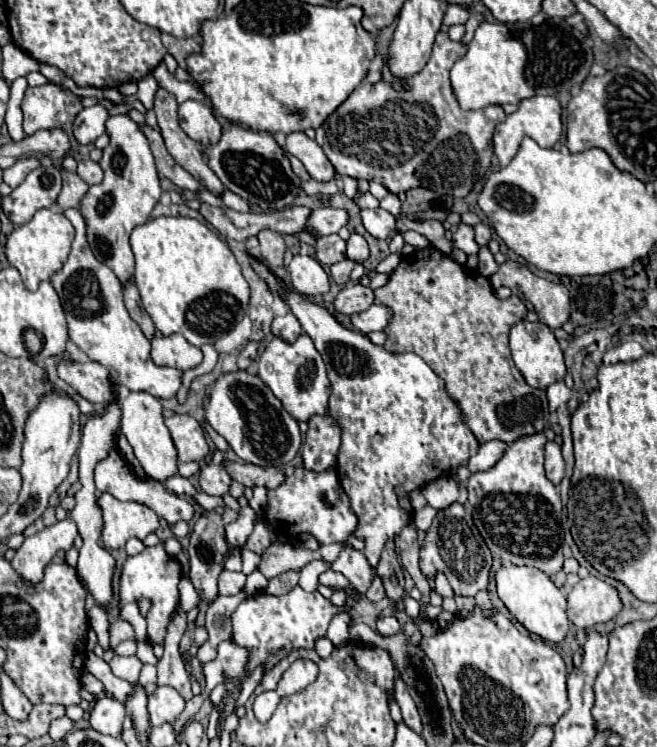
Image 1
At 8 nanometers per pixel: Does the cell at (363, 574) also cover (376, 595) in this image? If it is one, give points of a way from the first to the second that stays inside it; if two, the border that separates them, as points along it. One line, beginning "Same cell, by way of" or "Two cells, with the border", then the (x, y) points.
Two cells, with the border (365, 594), (369, 590), (369, 587), (371, 586), (371, 583), (373, 582), (374, 576), (376, 574)

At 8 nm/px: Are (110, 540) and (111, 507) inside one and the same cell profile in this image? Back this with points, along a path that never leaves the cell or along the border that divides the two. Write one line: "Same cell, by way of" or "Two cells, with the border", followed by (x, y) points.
Same cell, by way of (111, 521)

